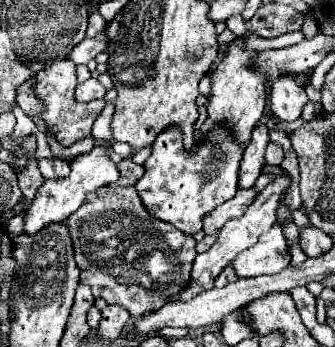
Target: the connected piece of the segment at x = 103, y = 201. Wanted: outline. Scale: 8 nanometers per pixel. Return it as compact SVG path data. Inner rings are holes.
M99 187L87 195L85 203L75 213L65 219L65 225L69 227L75 261L81 269L81 283L91 287L93 297L101 297L109 305L117 303L125 307L137 319L163 307L169 297L189 283L193 259L197 255L195 239L191 235L183 235L169 223L151 217L133 187Z

